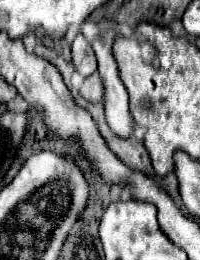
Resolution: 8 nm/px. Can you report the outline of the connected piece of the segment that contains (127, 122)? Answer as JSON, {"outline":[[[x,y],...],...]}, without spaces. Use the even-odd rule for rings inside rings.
{"outline":[[[106,32],[102,34],[92,46],[98,58],[98,74],[104,84],[104,114],[106,114],[106,124],[110,130],[126,140],[130,138],[134,130],[134,120],[128,108],[128,94],[124,84],[120,82],[118,76],[118,66],[112,56],[112,42],[118,34],[116,32]]]}

